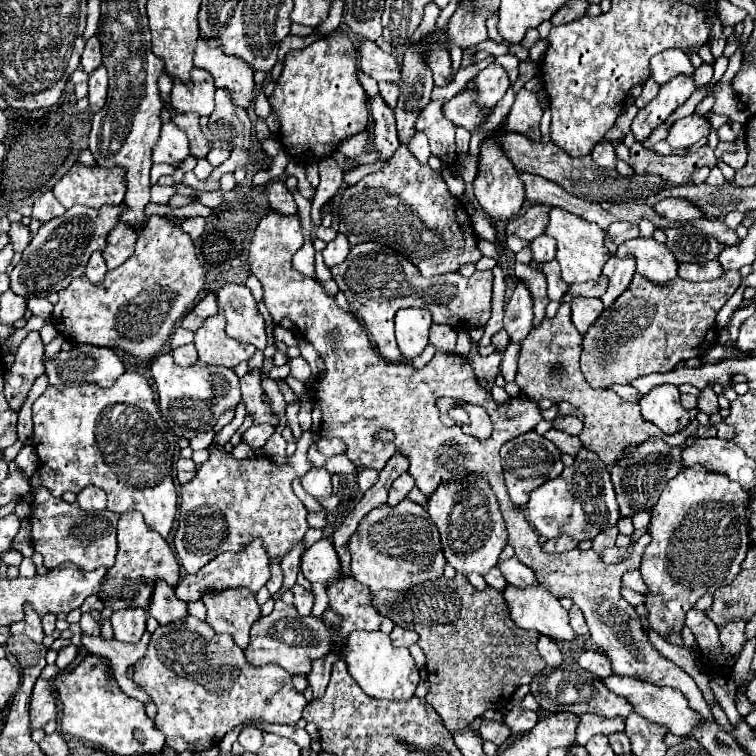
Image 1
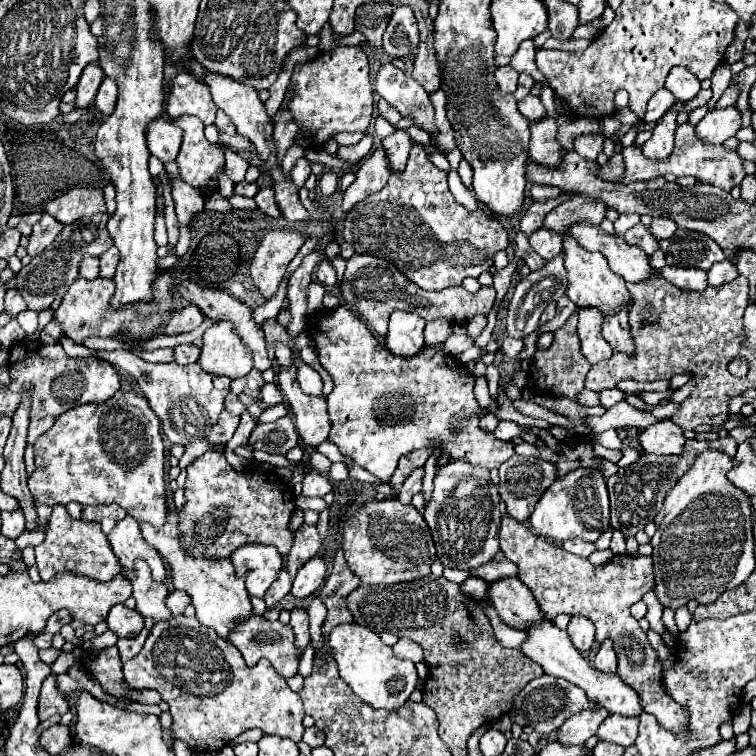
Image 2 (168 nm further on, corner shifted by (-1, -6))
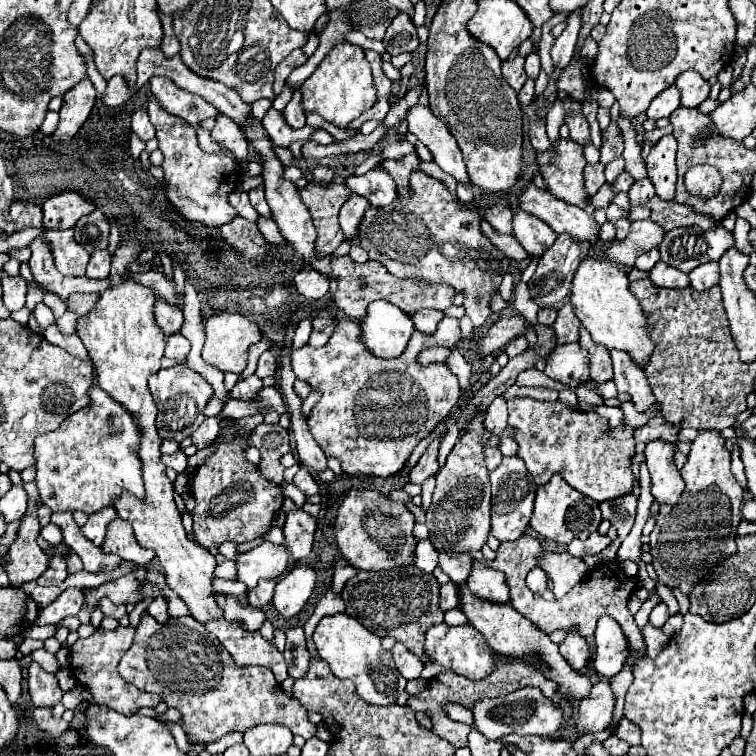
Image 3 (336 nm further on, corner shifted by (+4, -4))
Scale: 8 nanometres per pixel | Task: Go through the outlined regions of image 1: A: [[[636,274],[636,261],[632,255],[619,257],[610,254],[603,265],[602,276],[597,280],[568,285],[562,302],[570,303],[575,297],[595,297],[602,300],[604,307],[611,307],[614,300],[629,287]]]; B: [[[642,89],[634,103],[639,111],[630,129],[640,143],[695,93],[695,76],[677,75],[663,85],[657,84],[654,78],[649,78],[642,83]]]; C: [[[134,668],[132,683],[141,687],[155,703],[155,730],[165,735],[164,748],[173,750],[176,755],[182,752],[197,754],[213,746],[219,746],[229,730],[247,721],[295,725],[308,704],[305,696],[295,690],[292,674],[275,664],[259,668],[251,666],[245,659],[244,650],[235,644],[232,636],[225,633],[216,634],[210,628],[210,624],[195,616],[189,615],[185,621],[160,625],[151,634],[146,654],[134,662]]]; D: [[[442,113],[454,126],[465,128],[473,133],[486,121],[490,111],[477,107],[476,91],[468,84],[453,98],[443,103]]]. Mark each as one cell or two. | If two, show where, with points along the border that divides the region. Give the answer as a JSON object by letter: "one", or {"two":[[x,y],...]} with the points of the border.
{"A":{"two":[[602,274],[607,277],[607,286],[601,298]]},"B":{"two":[[660,85],[657,94],[649,103],[639,109]]},"C":"one","D":"one"}

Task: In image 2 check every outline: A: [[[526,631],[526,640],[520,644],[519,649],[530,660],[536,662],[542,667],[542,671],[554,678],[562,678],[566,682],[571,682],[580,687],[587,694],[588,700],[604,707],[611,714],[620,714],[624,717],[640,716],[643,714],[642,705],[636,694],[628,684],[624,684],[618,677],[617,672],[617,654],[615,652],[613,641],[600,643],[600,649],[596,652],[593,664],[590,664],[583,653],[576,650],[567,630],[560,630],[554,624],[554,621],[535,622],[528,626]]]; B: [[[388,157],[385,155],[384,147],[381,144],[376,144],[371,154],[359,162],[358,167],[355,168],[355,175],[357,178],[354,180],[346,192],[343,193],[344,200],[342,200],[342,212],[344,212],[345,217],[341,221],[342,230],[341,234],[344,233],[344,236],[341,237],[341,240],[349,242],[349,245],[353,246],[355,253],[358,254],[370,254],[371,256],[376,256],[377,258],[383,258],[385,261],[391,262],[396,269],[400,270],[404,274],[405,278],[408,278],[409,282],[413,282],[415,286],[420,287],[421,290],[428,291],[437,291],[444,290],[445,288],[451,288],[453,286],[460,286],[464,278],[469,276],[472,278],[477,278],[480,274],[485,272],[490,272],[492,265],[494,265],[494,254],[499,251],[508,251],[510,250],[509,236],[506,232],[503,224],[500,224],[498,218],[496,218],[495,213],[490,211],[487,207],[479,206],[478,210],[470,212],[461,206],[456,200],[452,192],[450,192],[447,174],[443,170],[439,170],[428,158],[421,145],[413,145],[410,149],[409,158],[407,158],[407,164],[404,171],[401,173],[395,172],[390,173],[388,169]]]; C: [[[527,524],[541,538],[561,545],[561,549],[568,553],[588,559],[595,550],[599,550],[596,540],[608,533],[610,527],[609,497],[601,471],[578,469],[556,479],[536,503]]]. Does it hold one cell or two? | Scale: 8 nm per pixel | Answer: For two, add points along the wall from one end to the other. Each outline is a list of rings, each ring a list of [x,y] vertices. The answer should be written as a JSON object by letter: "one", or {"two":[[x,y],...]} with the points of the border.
{"A":{"two":[[591,664],[598,670],[614,673]]},"B":{"two":[[391,173],[387,182],[380,189],[369,194],[362,201],[357,202],[345,215]]},"C":{"two":[[594,542],[574,537],[560,544]]}}

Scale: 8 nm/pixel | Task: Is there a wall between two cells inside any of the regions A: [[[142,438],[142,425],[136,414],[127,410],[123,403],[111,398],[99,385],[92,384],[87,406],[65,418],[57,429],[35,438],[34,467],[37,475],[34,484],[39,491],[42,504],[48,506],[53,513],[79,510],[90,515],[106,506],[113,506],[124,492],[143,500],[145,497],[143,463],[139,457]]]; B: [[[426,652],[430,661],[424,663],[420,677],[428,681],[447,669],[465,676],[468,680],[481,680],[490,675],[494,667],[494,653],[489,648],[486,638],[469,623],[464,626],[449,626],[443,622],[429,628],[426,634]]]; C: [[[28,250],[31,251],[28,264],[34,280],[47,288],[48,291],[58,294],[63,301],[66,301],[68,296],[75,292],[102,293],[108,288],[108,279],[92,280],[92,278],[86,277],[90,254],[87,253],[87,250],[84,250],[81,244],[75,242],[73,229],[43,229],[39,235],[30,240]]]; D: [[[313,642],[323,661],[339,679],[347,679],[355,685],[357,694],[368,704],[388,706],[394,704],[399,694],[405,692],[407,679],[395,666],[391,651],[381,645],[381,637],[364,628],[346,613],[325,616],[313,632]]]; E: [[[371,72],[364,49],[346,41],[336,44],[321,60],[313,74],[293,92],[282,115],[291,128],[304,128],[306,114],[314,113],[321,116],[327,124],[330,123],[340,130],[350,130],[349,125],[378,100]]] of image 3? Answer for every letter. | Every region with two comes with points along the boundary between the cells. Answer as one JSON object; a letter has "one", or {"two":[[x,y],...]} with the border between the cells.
{"A":"one","B":"one","C":{"two":[[43,230],[43,236],[51,245],[51,258],[56,269],[64,275],[85,277]]},"D":"one","E":{"two":[[300,87],[299,104],[306,113]]}}

